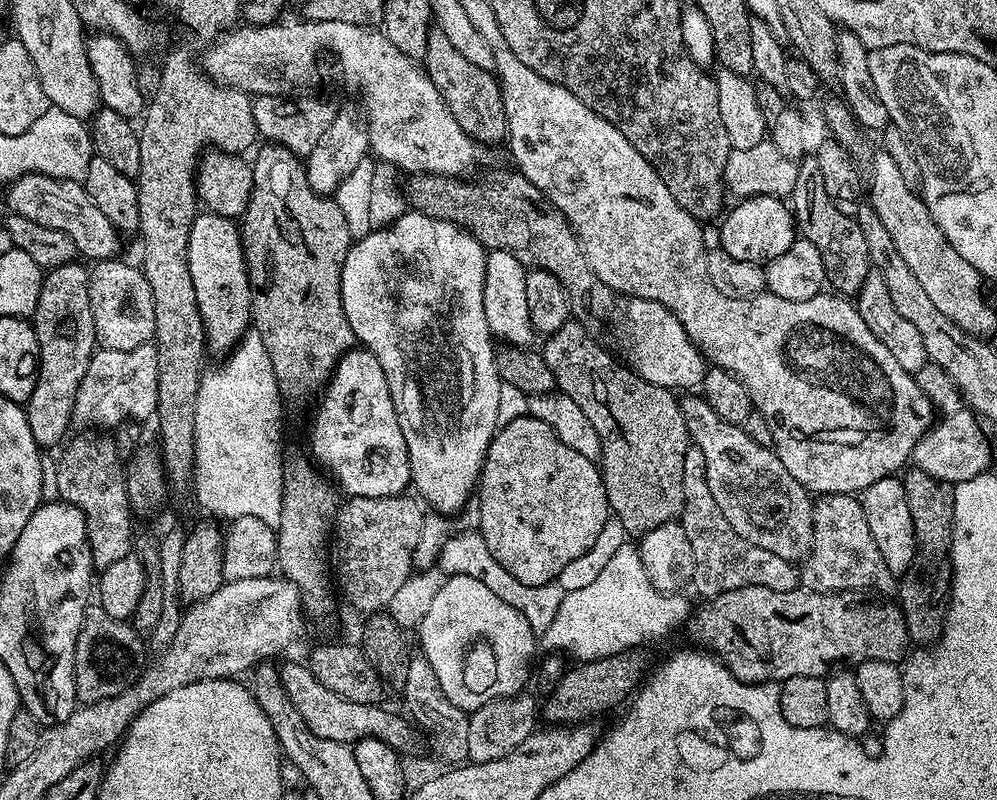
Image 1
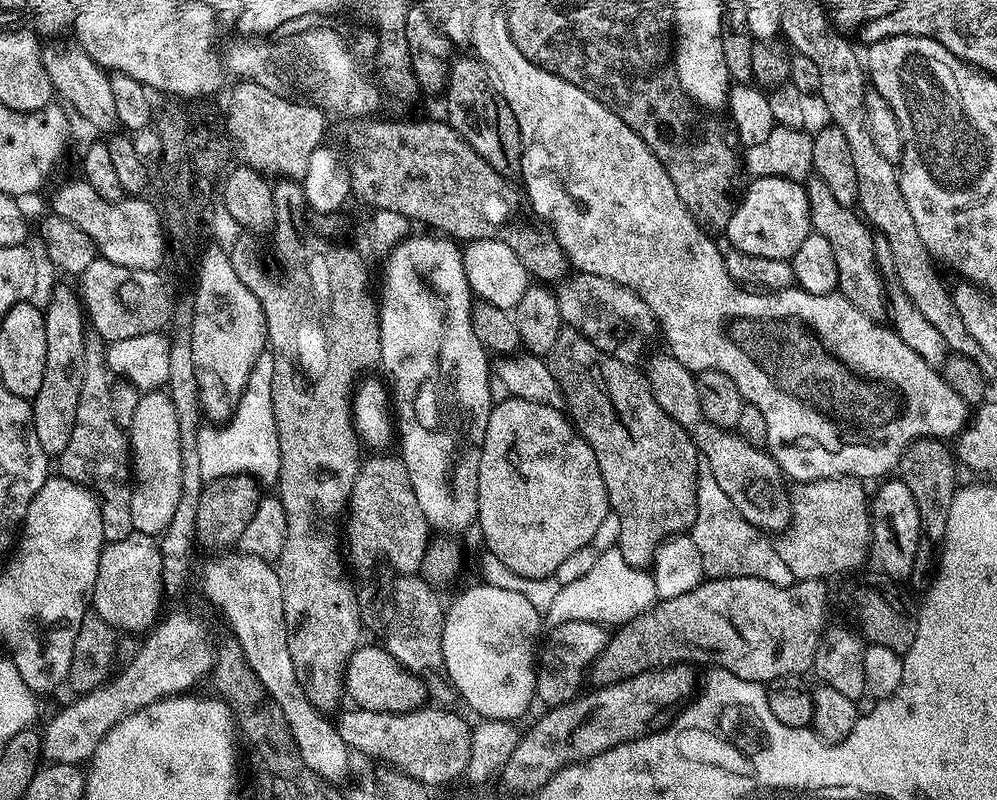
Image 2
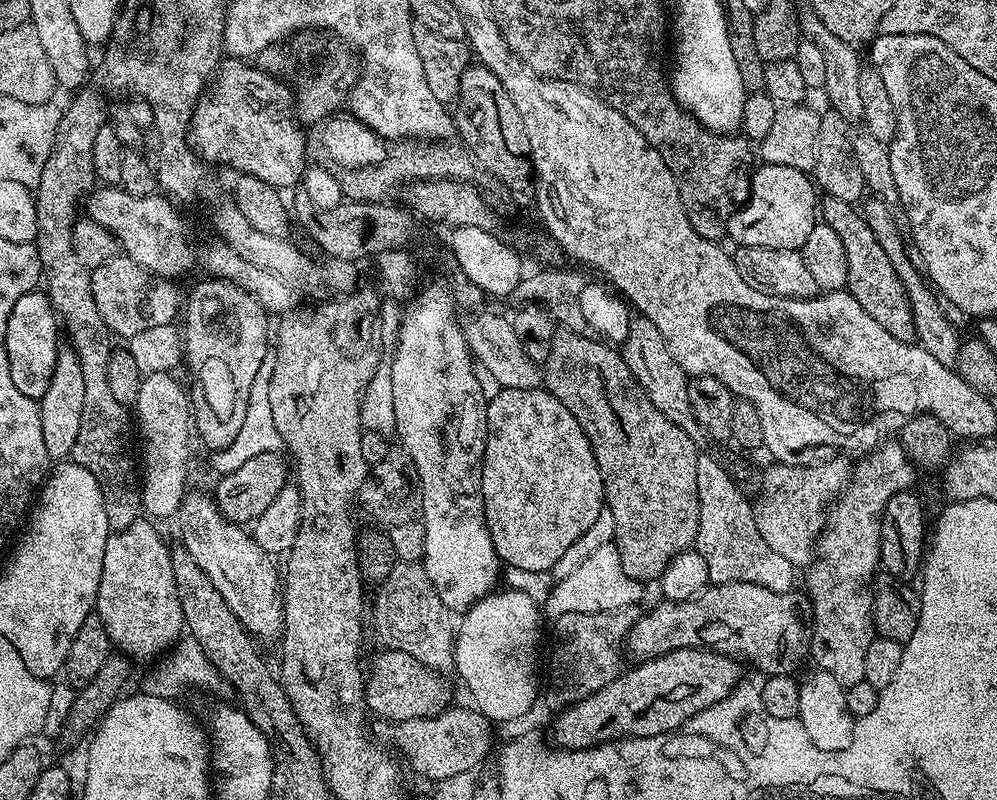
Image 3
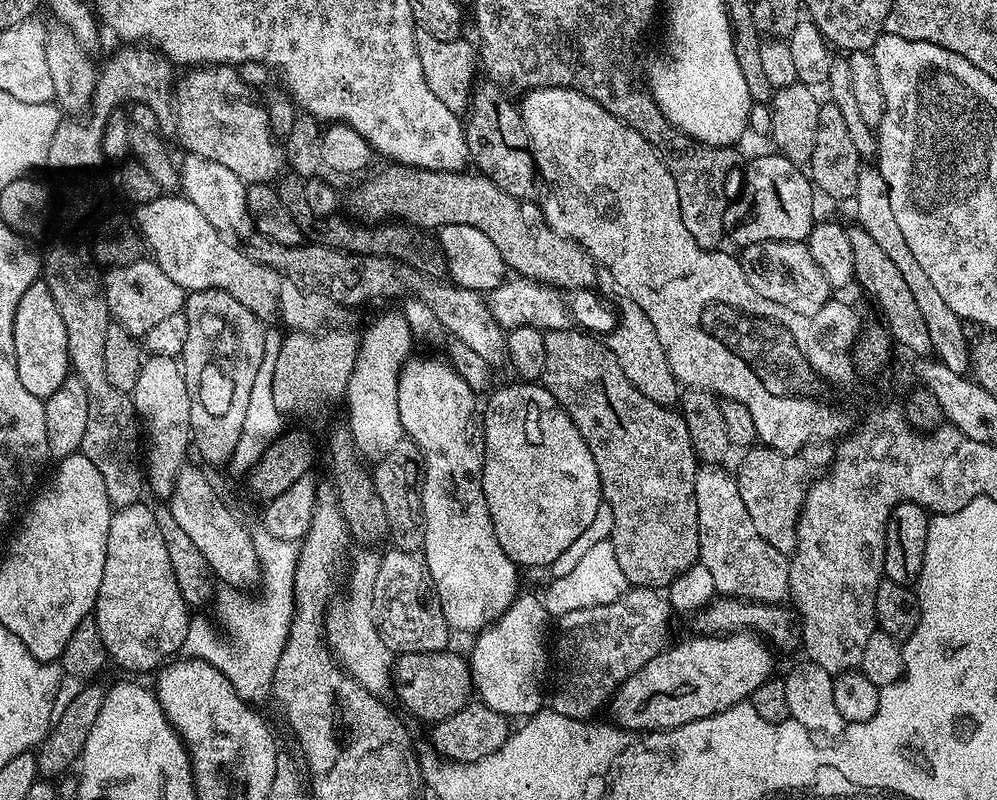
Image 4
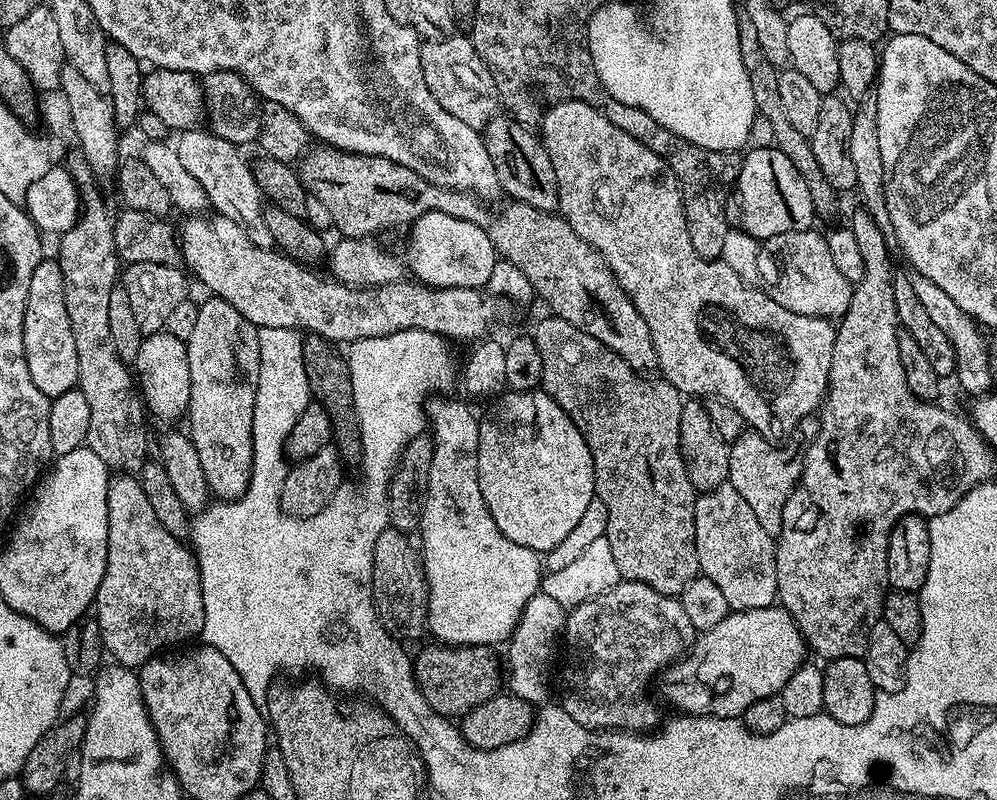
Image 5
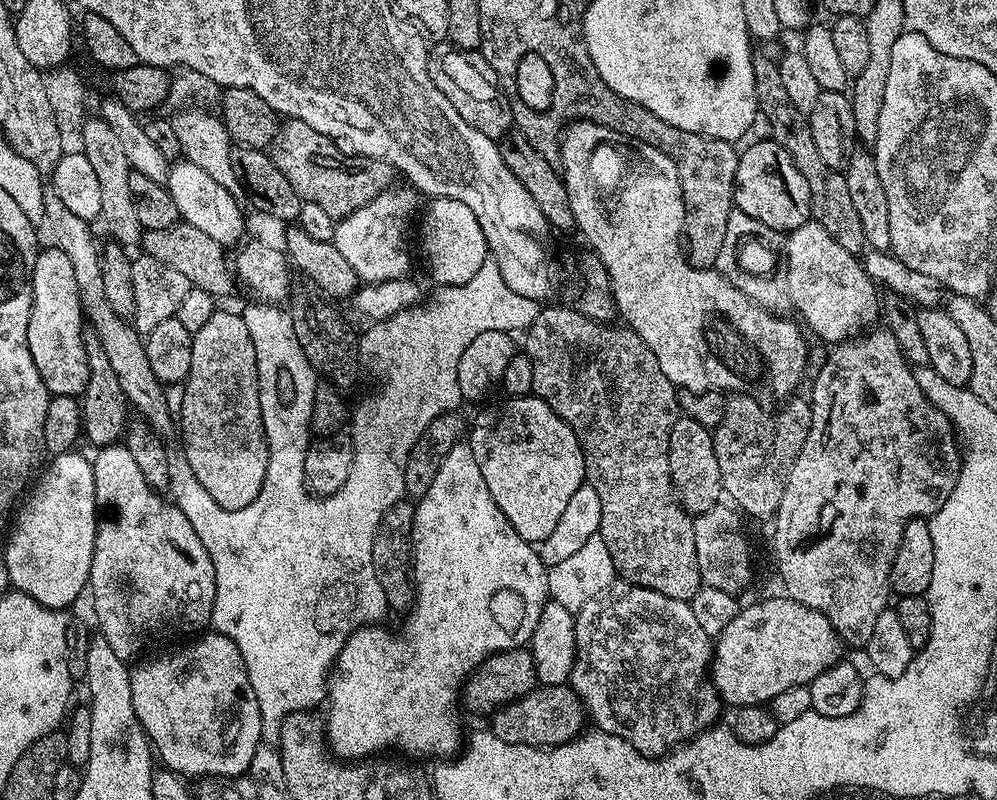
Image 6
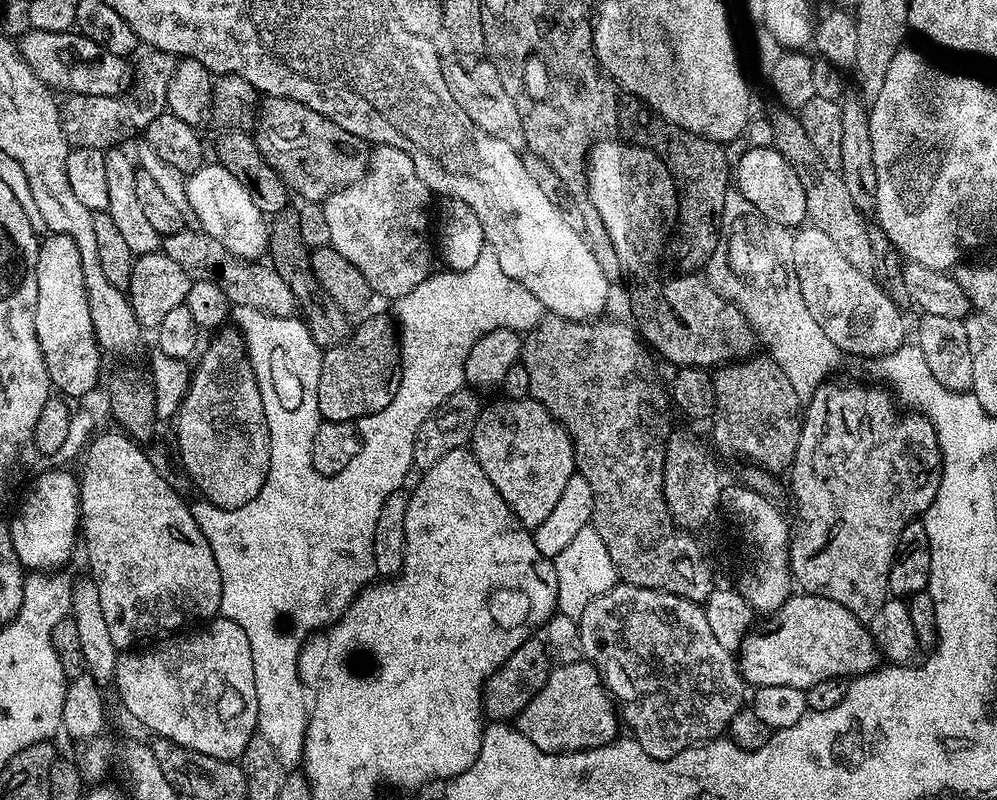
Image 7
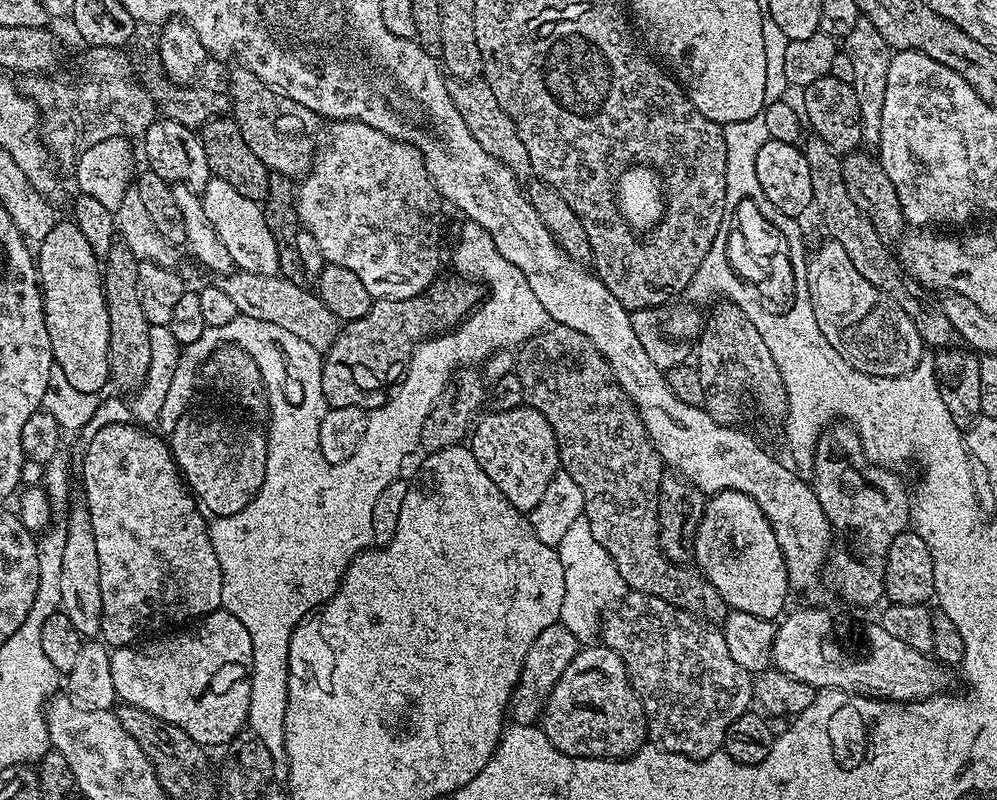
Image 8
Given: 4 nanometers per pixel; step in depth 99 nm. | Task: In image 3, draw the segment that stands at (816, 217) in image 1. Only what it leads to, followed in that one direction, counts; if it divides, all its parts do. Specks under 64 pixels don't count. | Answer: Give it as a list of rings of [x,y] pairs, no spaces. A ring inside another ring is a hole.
[[[824,196],[818,208],[822,222],[838,234],[842,242],[842,250],[846,252],[846,291],[856,299],[858,306],[886,330],[886,334],[894,334],[907,344],[916,340],[916,327],[910,310],[910,302],[898,274],[894,274],[894,266],[890,266],[890,258],[886,258],[878,238],[874,238],[874,230],[866,222],[863,211],[856,204],[842,202],[842,198]]]

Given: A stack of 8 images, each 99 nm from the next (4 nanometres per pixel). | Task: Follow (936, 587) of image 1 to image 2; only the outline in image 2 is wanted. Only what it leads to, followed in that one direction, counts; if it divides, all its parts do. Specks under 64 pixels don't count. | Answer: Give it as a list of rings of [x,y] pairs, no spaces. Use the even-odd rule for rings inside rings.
[[[925,438],[909,444],[906,454],[902,454],[898,479],[906,482],[910,494],[918,505],[918,518],[922,539],[918,546],[918,554],[914,562],[914,570],[910,581],[911,587],[924,590],[932,584],[934,573],[938,568],[938,546],[943,545],[946,534],[946,522],[950,522],[950,502],[954,502],[954,494],[958,487],[956,481],[957,459],[945,441]]]

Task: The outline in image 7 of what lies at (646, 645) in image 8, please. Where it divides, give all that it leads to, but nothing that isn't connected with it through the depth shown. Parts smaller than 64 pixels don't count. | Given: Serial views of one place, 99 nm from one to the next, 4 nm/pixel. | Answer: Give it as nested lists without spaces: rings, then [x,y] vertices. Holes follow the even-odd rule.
[[[618,582],[606,594],[594,598],[594,602],[590,602],[590,606],[586,606],[586,610],[582,610],[578,623],[580,625],[580,650],[583,659],[600,671],[601,681],[618,709],[618,716],[623,727],[625,724],[632,731],[629,732],[631,739],[636,740],[638,746],[642,746],[642,750],[646,750],[646,754],[650,754],[650,758],[669,760],[677,756],[678,753],[684,752],[687,748],[694,748],[698,744],[706,744],[708,741],[723,737],[727,733],[730,718],[734,718],[734,714],[738,714],[745,703],[746,694],[744,698],[744,691],[746,691],[746,685],[733,653],[727,652],[714,639],[714,634],[710,630],[710,625],[706,623],[706,614],[701,605],[694,603],[693,600],[678,598],[674,594],[666,594],[653,588],[643,588],[642,586]]]

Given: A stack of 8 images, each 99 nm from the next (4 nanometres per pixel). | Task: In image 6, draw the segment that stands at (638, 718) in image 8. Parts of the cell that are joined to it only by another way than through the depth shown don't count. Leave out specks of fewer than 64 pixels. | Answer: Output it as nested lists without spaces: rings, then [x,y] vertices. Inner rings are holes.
[[[567,683],[537,686],[522,698],[496,709],[490,717],[490,731],[502,742],[525,744],[531,748],[557,748],[585,731],[586,709],[580,695]]]

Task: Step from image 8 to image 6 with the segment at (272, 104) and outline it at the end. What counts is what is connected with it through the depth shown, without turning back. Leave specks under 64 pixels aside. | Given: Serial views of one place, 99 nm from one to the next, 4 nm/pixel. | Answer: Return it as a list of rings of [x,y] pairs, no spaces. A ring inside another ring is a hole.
[[[288,118],[277,127],[270,155],[274,166],[286,174],[301,201],[314,202],[322,206],[326,214],[337,218],[349,216],[354,210],[366,206],[378,194],[388,191],[393,183],[392,165],[372,156],[353,156],[326,134],[318,134],[318,130],[306,126],[301,120]]]

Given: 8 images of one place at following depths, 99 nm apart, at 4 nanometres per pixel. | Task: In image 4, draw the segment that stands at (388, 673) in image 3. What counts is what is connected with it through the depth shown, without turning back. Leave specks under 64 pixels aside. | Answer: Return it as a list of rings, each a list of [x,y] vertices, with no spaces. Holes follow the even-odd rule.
[[[453,650],[402,652],[394,660],[394,693],[420,720],[439,722],[458,714],[473,699],[474,685],[469,661]]]

